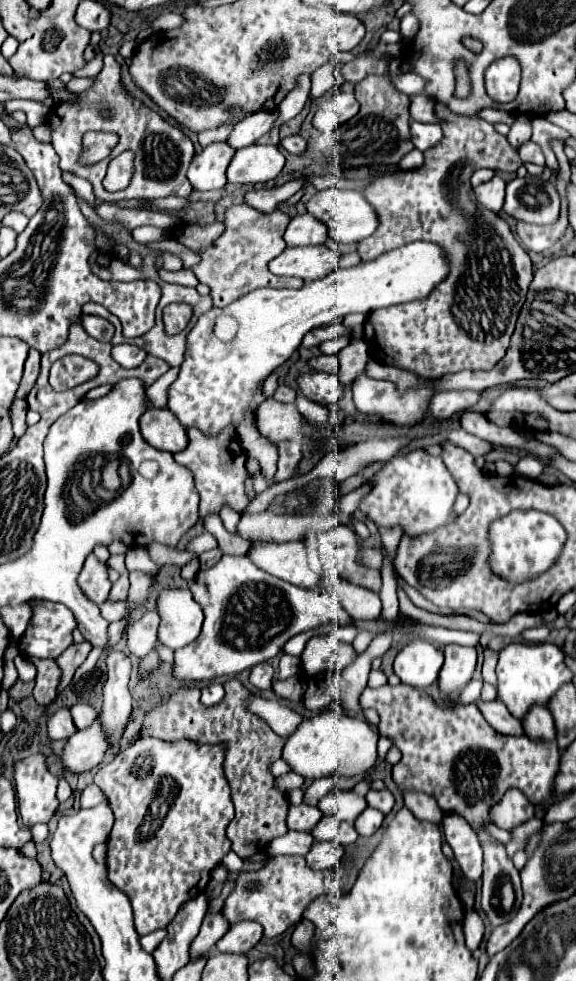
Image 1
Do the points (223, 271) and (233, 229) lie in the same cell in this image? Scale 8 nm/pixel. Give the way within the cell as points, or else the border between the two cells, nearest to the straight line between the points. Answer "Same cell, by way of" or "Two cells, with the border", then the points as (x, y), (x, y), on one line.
Same cell, by way of (229, 250)

